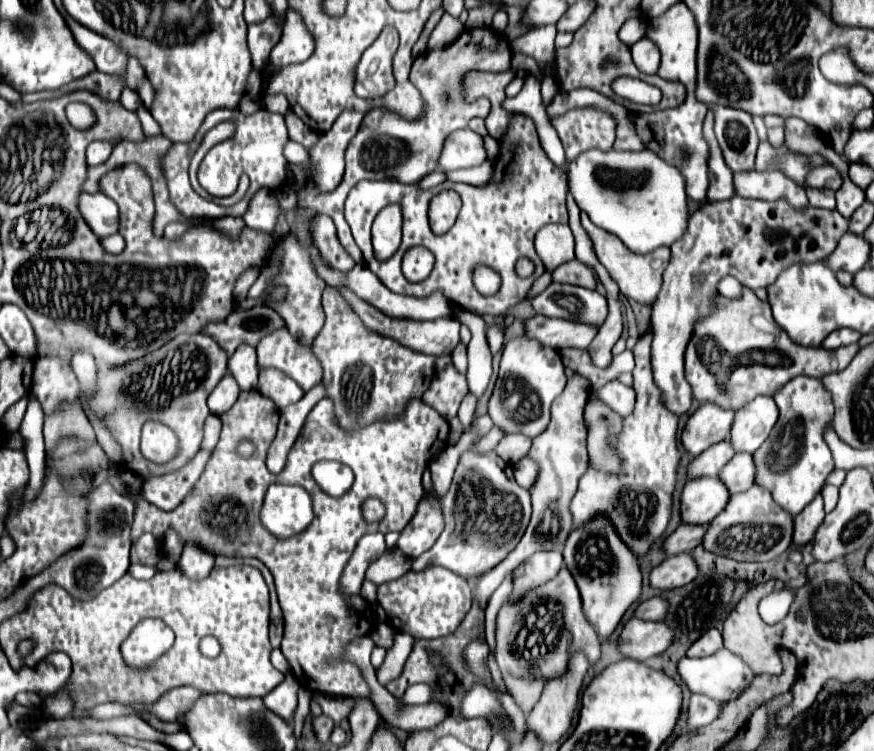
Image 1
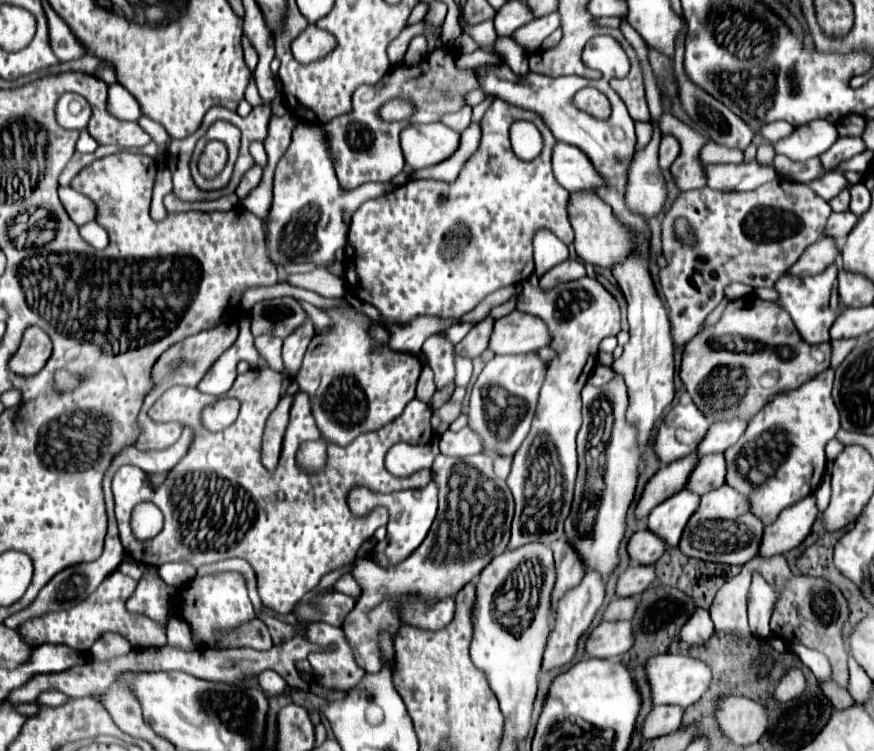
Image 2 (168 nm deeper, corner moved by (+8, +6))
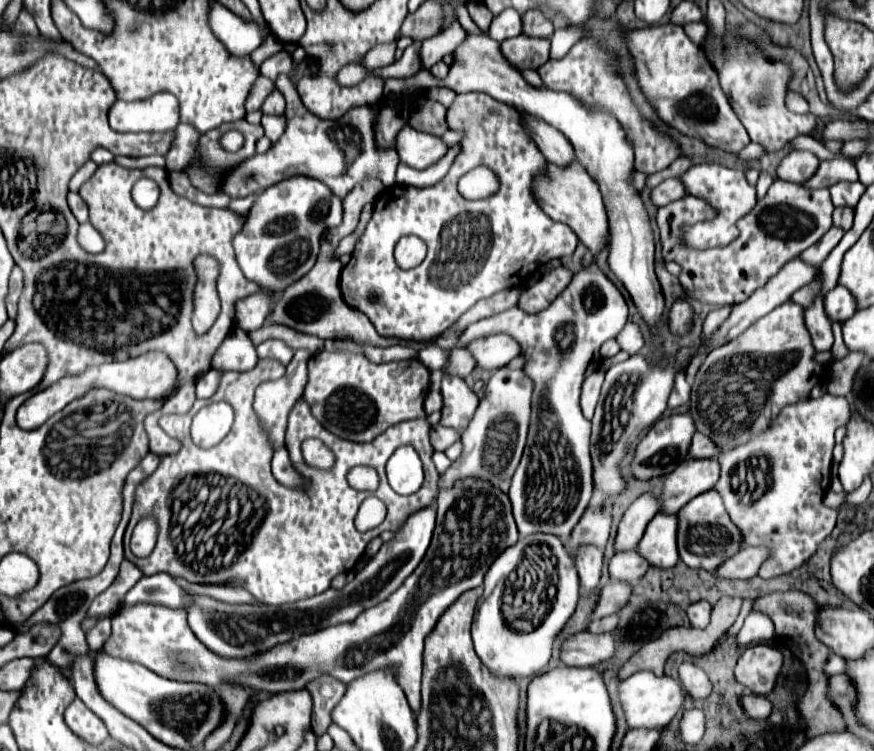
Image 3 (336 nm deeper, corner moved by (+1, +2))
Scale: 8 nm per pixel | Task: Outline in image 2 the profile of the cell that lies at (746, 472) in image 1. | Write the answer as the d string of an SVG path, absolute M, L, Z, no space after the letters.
M706 454L696 462L694 470L690 472L686 490L694 494L704 494L708 490L720 488L724 484L724 474L726 474L724 454Z

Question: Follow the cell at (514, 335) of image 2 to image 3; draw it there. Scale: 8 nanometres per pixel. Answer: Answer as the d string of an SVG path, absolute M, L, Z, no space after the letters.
M495 334L487 338L479 338L467 346L477 364L485 370L495 370L505 364L509 364L513 358L521 356L521 346L515 342L515 338L507 334Z

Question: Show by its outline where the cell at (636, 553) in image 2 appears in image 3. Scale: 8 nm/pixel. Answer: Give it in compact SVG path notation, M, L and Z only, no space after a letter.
M627 550L623 554L615 554L609 562L609 574L615 580L623 580L623 582L637 582L645 576L645 572L649 570L649 562L637 552L637 550Z

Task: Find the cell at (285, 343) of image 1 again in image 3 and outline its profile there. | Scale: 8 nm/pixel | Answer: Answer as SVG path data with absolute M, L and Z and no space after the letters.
M265 340L257 346L259 358L275 358L283 366L287 366L293 358L293 350L283 342L283 340Z

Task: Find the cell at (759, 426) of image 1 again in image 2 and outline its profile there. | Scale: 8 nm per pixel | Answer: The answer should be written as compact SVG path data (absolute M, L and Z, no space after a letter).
M746 420L712 424L708 428L706 436L700 440L700 446L696 448L696 452L700 456L710 454L710 452L724 452L728 446L732 446L732 442L736 442L740 438L740 434L744 432L744 426L748 426Z

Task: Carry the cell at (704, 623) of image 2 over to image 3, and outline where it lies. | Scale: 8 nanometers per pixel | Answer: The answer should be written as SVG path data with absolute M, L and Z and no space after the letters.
M701 600L701 602L695 602L687 608L687 616L689 616L689 622L693 628L707 628L709 626L709 618L711 618L711 604Z

